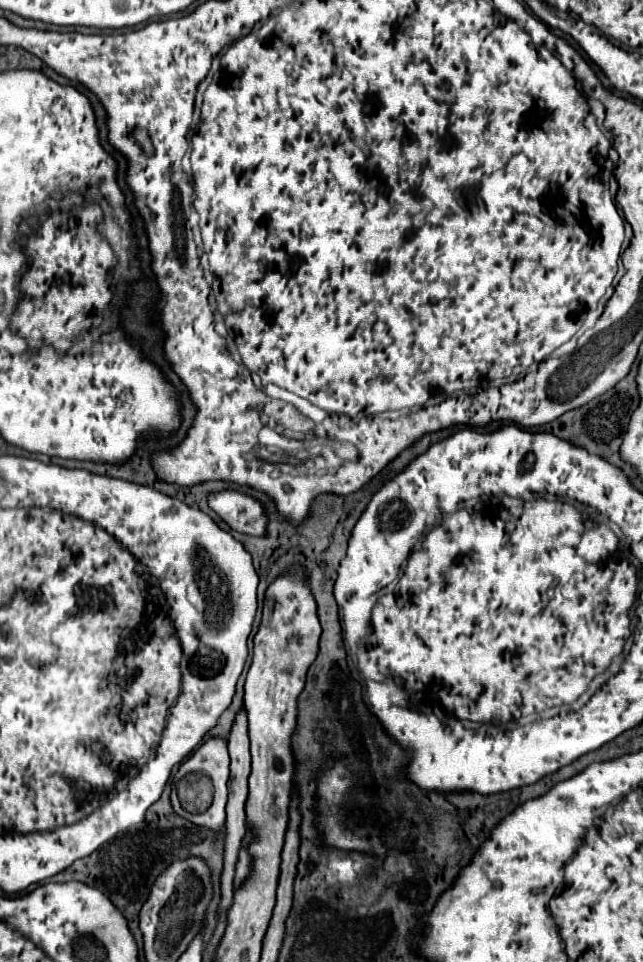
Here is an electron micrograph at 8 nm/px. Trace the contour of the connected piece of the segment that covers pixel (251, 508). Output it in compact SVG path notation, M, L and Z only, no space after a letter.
M220 490L208 494L208 506L236 532L264 536L268 526L266 506L238 490Z

